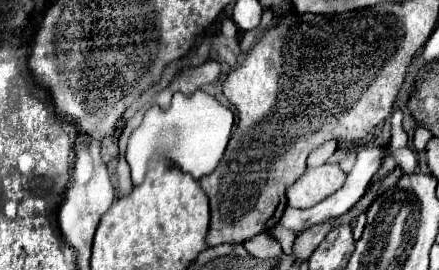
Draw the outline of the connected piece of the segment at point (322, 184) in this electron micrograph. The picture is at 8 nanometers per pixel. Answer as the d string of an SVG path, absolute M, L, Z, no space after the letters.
M337 164L307 168L299 180L287 188L287 204L291 208L311 208L337 192L345 182L345 172Z

